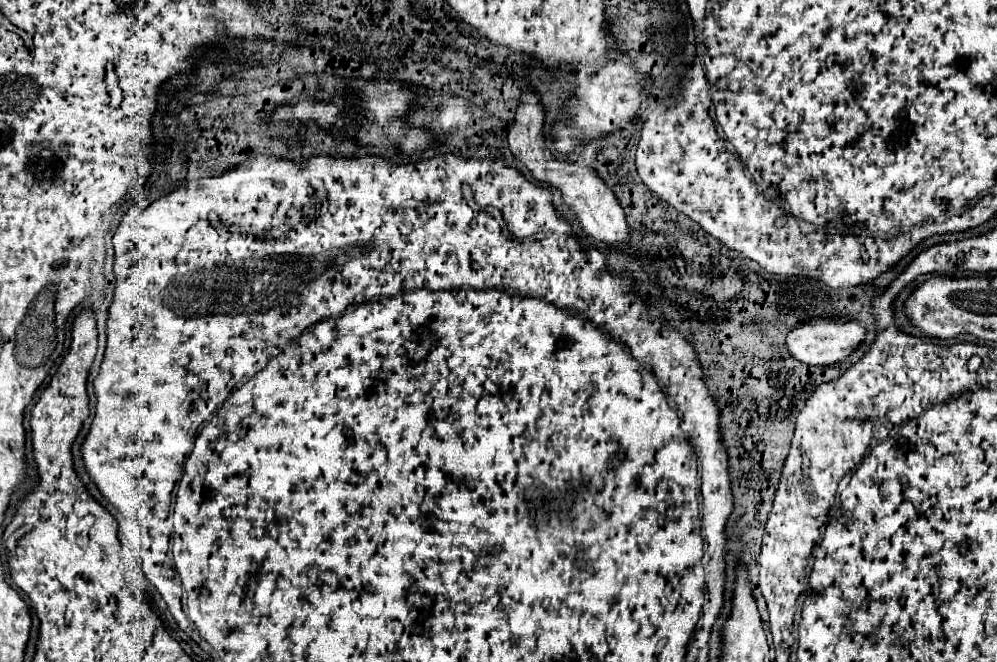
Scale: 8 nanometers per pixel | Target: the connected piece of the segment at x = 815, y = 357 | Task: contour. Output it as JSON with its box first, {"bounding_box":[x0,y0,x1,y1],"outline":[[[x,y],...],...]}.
{"bounding_box":[787,323,865,365],"outline":[[[817,323],[793,329],[787,335],[789,353],[805,365],[833,365],[845,361],[865,341],[865,327],[859,323]]]}

